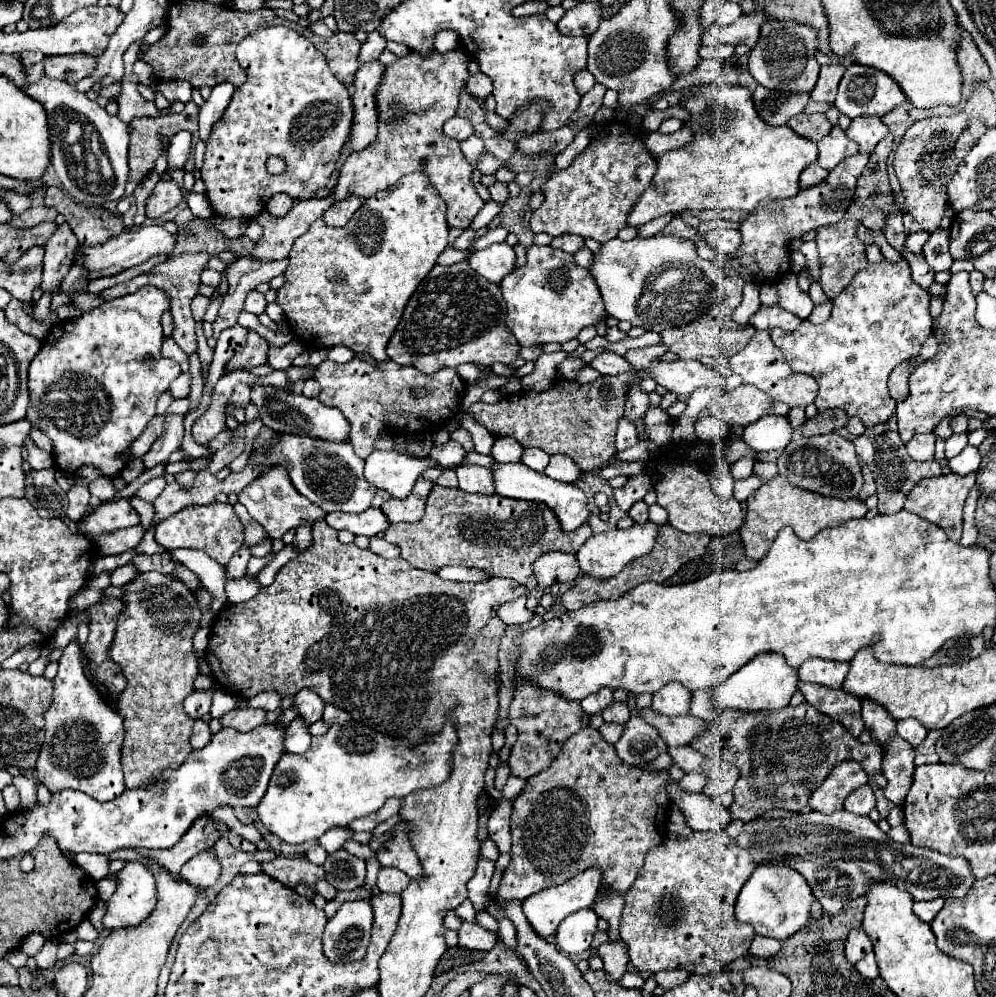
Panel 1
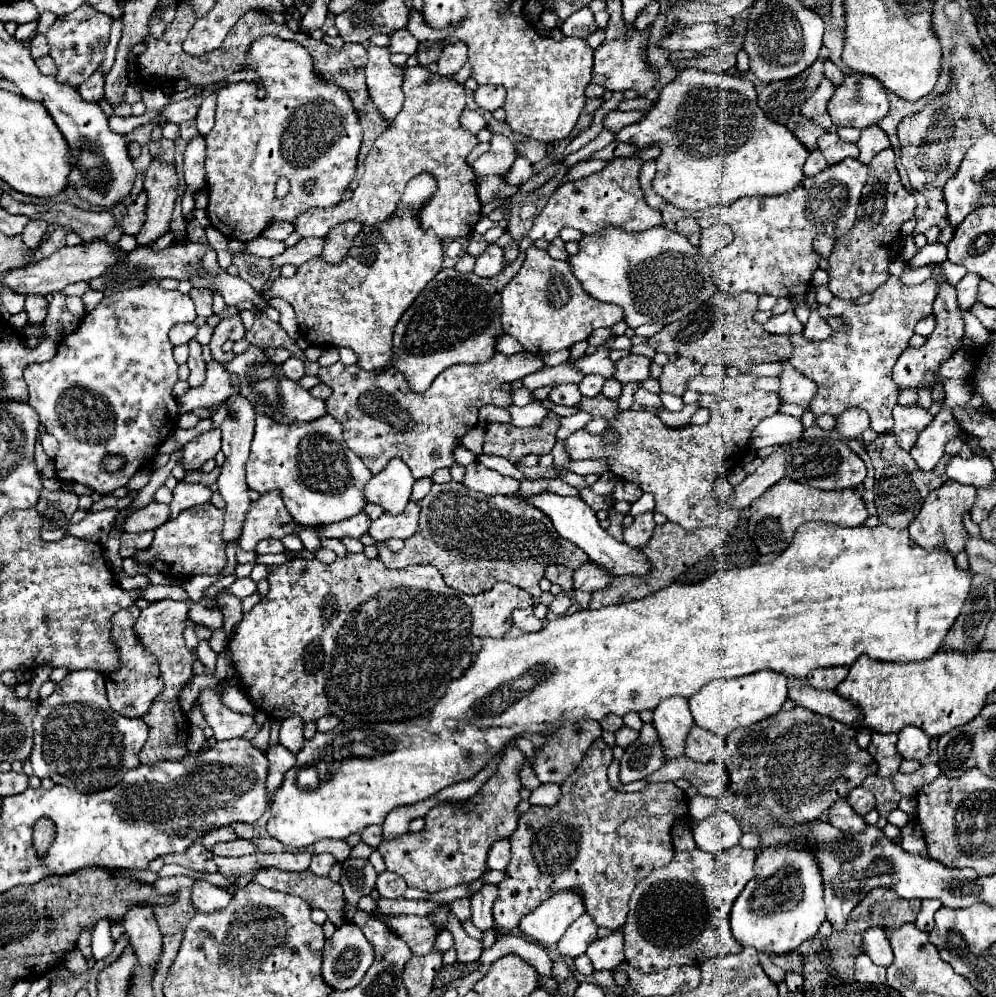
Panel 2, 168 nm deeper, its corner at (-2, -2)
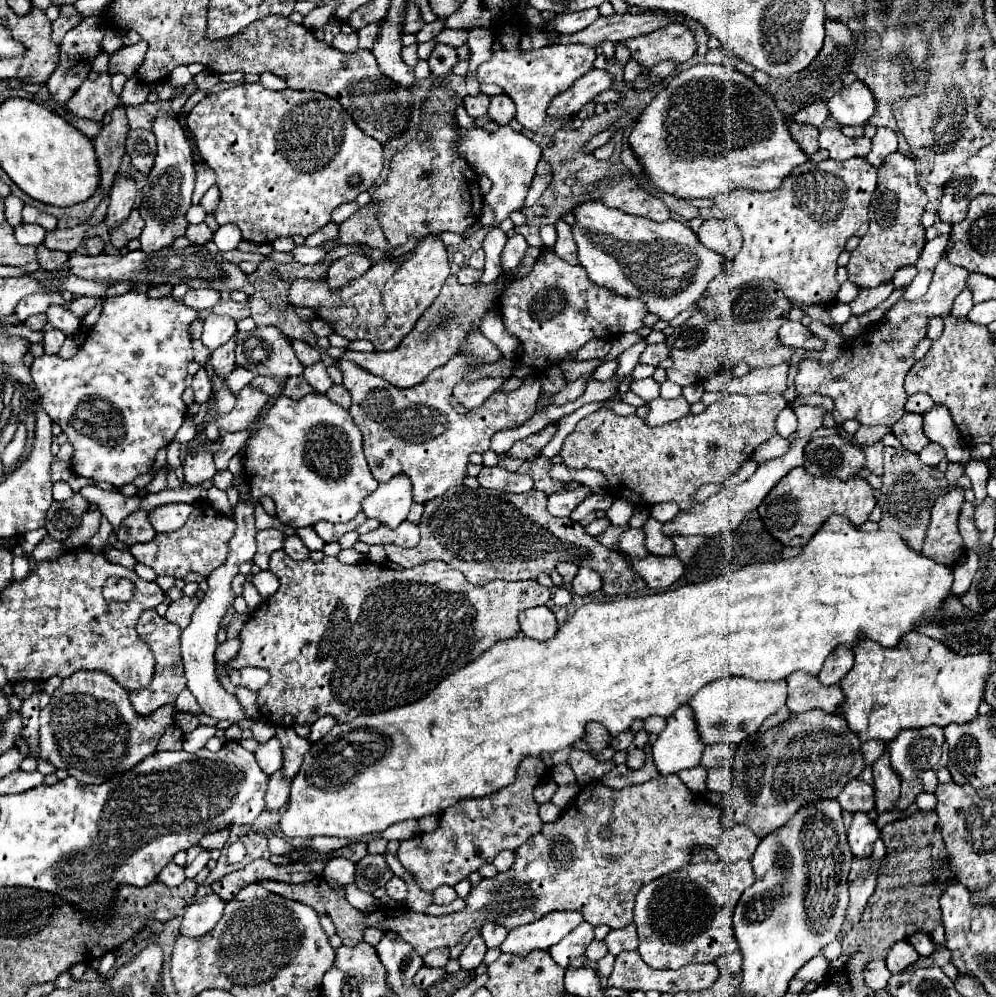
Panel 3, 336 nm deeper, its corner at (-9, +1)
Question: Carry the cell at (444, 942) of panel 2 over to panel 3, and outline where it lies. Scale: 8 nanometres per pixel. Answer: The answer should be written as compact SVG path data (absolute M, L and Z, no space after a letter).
M437 948L435 952L429 952L425 958L423 958L423 962L425 962L425 966L445 966L447 964L447 960L449 960L449 948Z

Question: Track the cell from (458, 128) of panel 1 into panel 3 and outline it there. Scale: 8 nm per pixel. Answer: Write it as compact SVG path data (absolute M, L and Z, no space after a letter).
M477 94L477 96L467 96L465 98L465 110L471 118L479 118L485 116L489 108L489 96L485 94Z

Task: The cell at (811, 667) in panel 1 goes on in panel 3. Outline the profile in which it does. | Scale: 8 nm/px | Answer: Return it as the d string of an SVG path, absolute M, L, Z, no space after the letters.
M845 646L837 648L831 652L831 656L827 656L817 678L825 686L839 684L841 678L851 670L851 666L853 666L853 652L849 652Z

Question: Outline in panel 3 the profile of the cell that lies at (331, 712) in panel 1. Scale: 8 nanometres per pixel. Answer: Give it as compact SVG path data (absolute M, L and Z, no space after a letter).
M323 716L323 718L319 718L315 724L311 724L309 740L311 740L311 742L317 742L317 740L323 738L335 724L337 724L337 720L335 720L333 716Z

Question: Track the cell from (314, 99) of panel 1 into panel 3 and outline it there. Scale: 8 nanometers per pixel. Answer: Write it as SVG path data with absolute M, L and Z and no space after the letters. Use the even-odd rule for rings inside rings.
M255 82L255 84L237 84L233 88L227 88L227 90L219 92L219 94L207 94L191 110L191 116L187 116L187 124L189 124L189 128L193 130L193 134L197 138L199 154L203 156L207 166L213 168L213 172L217 176L217 186L221 190L221 200L219 200L219 206L215 210L217 224L219 226L235 224L241 230L243 240L249 240L249 242L255 242L255 244L265 244L265 242L275 240L279 236L293 236L293 234L309 236L309 234L313 234L317 228L325 226L331 220L331 212L339 204L351 202L351 200L357 198L359 192L369 190L369 186L377 180L377 176L379 176L379 172L383 168L383 150L381 150L381 144L375 142L373 138L369 138L367 134L363 134L363 130L357 124L353 124L349 112L345 112L345 108L341 104L337 104L335 98L331 98L327 94L321 94L321 92L303 92L303 90L291 90L291 88L269 90L269 88L263 88L259 82ZM351 178L359 178L359 184L351 186L349 184Z

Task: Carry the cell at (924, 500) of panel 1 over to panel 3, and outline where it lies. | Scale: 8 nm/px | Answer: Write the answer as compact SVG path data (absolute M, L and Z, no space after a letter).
M965 488L947 490L939 496L931 510L931 522L927 526L927 538L923 544L923 554L939 564L955 566L963 556L965 544L957 530L959 512L965 502Z

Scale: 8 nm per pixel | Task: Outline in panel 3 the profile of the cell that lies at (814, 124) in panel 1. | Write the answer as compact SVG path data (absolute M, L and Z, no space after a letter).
M791 122L789 124L789 130L791 130L791 136L795 138L795 142L801 146L801 150L805 154L815 154L819 150L819 144L817 144L817 136L819 136L819 130L811 124L799 124L799 122Z

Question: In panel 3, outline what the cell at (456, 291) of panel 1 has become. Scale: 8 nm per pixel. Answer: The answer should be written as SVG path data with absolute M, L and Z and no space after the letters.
M529 248L525 258L521 260L521 264L511 274L505 274L491 284L463 286L457 282L457 276L449 276L447 282L443 284L441 292L439 292L439 298L435 298L431 308L427 308L423 312L423 316L417 320L413 332L409 332L407 338L403 338L395 350L389 350L389 352L351 352L351 350L345 350L341 360L353 360L355 364L365 368L367 372L385 378L389 384L393 384L397 388L413 388L413 386L421 384L435 368L441 368L451 358L461 354L461 344L467 340L469 332L479 330L483 316L489 310L499 306L497 300L501 298L501 292L505 292L507 284L527 276L533 270L533 264L539 256L539 250L541 248Z

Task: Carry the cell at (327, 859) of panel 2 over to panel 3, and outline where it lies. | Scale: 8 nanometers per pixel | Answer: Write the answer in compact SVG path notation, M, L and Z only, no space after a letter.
M331 858L323 868L323 878L333 888L341 888L353 882L353 874L355 874L355 864L347 858Z

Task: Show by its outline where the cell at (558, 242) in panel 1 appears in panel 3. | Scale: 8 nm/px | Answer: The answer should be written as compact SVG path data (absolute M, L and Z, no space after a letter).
M559 220L555 224L557 228L557 242L553 246L553 252L563 258L565 262L569 264L577 264L577 248L575 248L575 240L573 240L573 234L571 234L571 228L565 220Z

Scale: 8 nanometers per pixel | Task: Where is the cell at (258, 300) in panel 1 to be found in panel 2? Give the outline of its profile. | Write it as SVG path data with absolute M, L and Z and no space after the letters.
M172 243L170 247L166 249L160 249L160 251L152 251L150 247L136 247L134 251L130 251L130 255L108 267L108 271L104 271L104 275L88 281L88 285L96 291L102 291L104 295L108 293L118 293L122 289L130 289L130 287L136 287L140 283L150 283L154 279L164 279L164 277L170 277L170 279L176 279L176 281L190 281L192 287L196 289L208 289L208 291L218 291L226 305L236 305L236 303L242 303L242 301L252 301L256 307L260 309L266 309L266 301L262 299L262 295L258 295L250 283L246 283L242 277L232 277L226 273L226 269L222 269L216 261L216 251L208 245L200 245L200 243L184 243L184 245L178 245L178 243Z

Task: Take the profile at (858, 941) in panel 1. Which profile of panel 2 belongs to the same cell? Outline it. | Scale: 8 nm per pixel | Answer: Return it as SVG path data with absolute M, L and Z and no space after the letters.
M872 927L866 935L864 935L864 953L882 967L888 967L894 961L892 955L892 947L888 943L886 933L880 927Z

